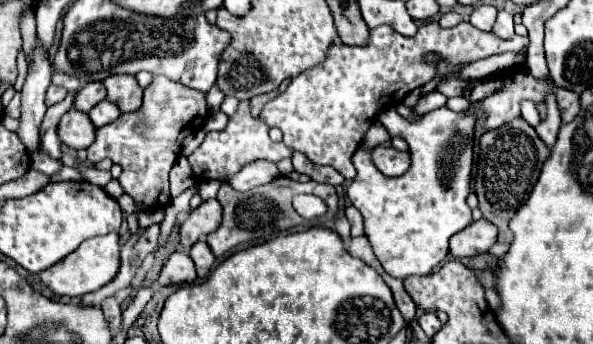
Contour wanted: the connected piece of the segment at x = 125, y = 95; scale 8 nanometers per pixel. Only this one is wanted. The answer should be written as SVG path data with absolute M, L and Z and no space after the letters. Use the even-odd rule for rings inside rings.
M134 75L106 77L104 85L108 89L108 101L118 105L122 111L136 111L142 105L142 89Z

